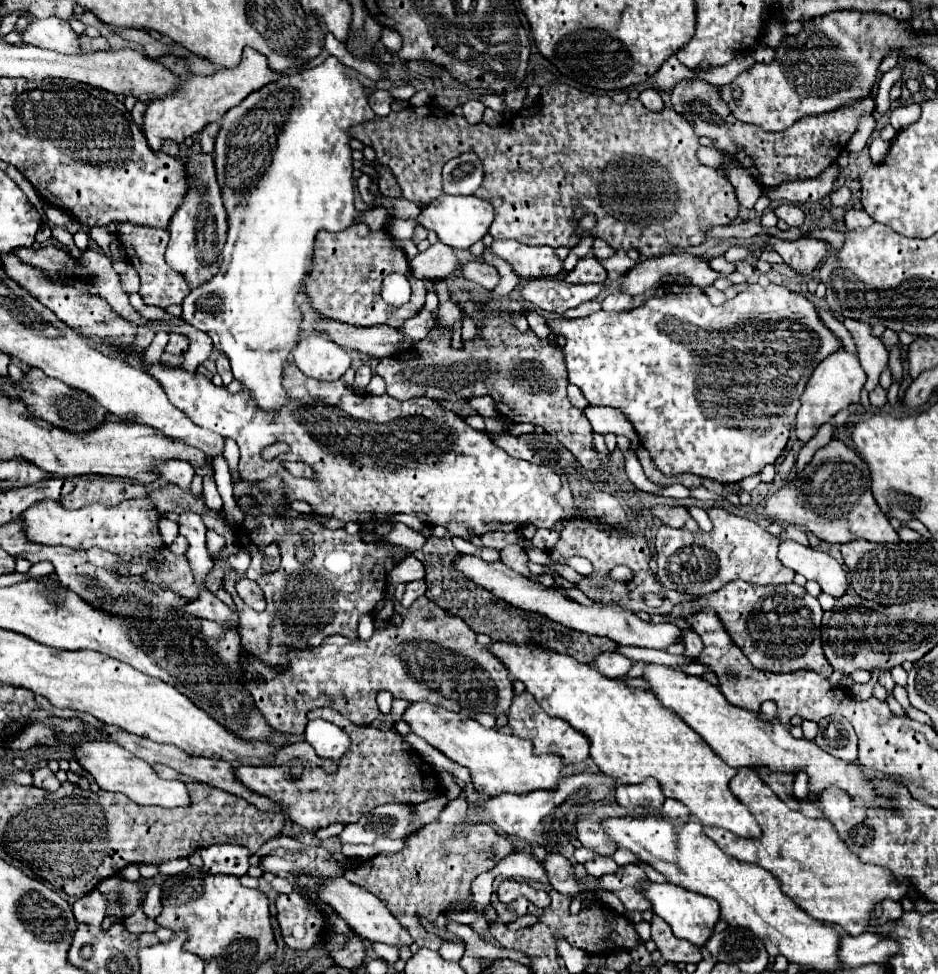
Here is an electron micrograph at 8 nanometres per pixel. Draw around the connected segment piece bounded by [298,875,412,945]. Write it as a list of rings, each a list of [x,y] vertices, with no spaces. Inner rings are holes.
[[[298,875],[298,883],[306,891],[316,893],[324,903],[328,903],[362,939],[382,941],[388,945],[410,945],[412,943],[410,933],[392,917],[392,913],[386,909],[386,905],[376,895],[366,891],[364,887],[354,885],[344,877],[330,877],[326,881],[316,881],[316,877],[312,877],[312,875]]]

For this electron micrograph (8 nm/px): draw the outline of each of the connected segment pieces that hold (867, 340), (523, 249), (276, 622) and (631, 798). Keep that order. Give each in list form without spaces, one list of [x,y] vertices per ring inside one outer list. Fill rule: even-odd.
[[[842,319],[842,323],[852,333],[858,347],[858,359],[867,375],[864,389],[872,391],[878,385],[882,369],[888,365],[888,351],[882,347],[882,339],[872,335],[872,327],[868,323],[856,319]]]
[[[494,241],[490,251],[508,261],[520,277],[558,277],[562,273],[562,259],[552,247],[530,247],[524,243]]]
[[[266,479],[266,481],[262,481],[262,483],[258,483],[258,485],[250,485],[250,483],[246,483],[246,481],[236,481],[234,483],[234,497],[242,497],[242,495],[250,495],[250,497],[254,497],[258,503],[260,503],[260,495],[262,495],[262,489],[266,489],[266,491],[270,491],[270,493],[274,493],[274,491],[278,491],[278,499],[272,499],[270,501],[270,497],[264,497],[262,499],[262,503],[266,505],[266,513],[264,515],[246,515],[246,519],[244,519],[244,523],[240,525],[240,527],[236,527],[236,539],[238,539],[238,543],[252,555],[252,563],[250,563],[250,567],[248,567],[248,571],[242,575],[242,577],[248,577],[248,579],[252,579],[252,581],[256,581],[258,585],[260,585],[260,589],[262,589],[262,593],[264,593],[264,597],[266,597],[266,609],[262,611],[262,613],[256,613],[256,611],[252,611],[242,599],[236,599],[236,609],[238,609],[238,617],[240,617],[240,637],[242,637],[242,647],[246,649],[246,651],[250,651],[252,655],[256,655],[256,657],[260,657],[264,663],[268,663],[268,665],[278,665],[278,663],[286,663],[286,655],[284,655],[284,647],[316,647],[316,645],[320,645],[322,641],[324,641],[324,637],[326,635],[330,635],[330,633],[338,633],[338,635],[344,635],[344,637],[350,637],[350,639],[356,639],[358,637],[358,617],[362,615],[362,613],[370,613],[372,609],[374,609],[374,605],[382,599],[382,595],[384,595],[384,589],[386,589],[386,571],[384,571],[384,561],[388,559],[388,557],[392,557],[394,561],[396,561],[396,557],[394,557],[394,553],[392,553],[392,549],[390,549],[390,545],[388,547],[384,547],[382,543],[380,545],[372,545],[372,543],[364,543],[362,539],[356,539],[356,537],[350,537],[344,529],[336,529],[336,531],[332,531],[332,529],[326,529],[326,527],[322,527],[322,525],[318,525],[318,523],[308,523],[308,521],[296,521],[296,523],[292,523],[292,525],[286,525],[282,519],[274,519],[274,515],[272,515],[272,511],[270,511],[270,507],[272,505],[280,505],[280,507],[284,507],[286,505],[286,501],[282,501],[282,483],[278,481],[278,479]],[[304,529],[308,529],[310,533],[312,533],[312,539],[308,539],[308,541],[304,541],[302,537],[300,537],[300,531],[304,531]],[[272,541],[280,541],[280,551],[282,551],[282,563],[280,563],[280,569],[278,571],[274,571],[274,573],[266,573],[264,571],[264,567],[262,567],[262,559],[264,559],[264,555],[262,555],[262,549],[268,545],[268,543],[272,543]],[[298,545],[308,545],[312,551],[314,551],[314,559],[310,561],[310,563],[298,563],[296,561],[296,557],[294,557],[294,549],[298,547]]]
[[[648,777],[646,781],[638,785],[618,785],[616,789],[616,803],[622,807],[650,807],[658,809],[664,803],[664,793],[660,789],[660,783],[654,777]]]

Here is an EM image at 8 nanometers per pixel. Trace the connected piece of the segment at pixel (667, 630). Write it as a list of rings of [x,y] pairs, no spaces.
[[[462,555],[460,559],[456,559],[454,563],[456,569],[460,569],[468,579],[472,579],[474,583],[482,585],[488,591],[494,591],[496,597],[504,599],[506,603],[526,609],[526,611],[536,611],[542,615],[548,615],[550,619],[554,619],[556,623],[562,623],[570,629],[576,631],[584,631],[590,635],[604,635],[610,637],[616,643],[622,645],[638,645],[638,647],[652,647],[652,649],[668,649],[672,643],[676,643],[682,637],[682,629],[676,627],[674,623],[646,623],[642,621],[638,615],[630,613],[630,611],[616,611],[610,607],[582,607],[580,603],[564,597],[562,593],[544,587],[528,577],[522,577],[520,573],[508,569],[504,563],[496,561],[496,563],[486,563],[480,557],[474,555]]]

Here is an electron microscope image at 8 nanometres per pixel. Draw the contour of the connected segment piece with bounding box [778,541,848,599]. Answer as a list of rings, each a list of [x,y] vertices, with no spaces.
[[[784,541],[780,543],[778,559],[806,579],[816,581],[822,591],[834,599],[840,599],[848,591],[848,579],[842,565],[824,551],[804,547],[796,541]]]

